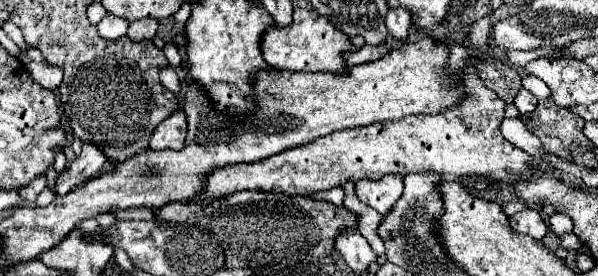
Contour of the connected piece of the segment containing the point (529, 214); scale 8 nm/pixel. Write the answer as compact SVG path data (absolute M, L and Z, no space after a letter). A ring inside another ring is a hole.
M525 208L521 212L517 212L515 216L509 218L511 222L511 228L519 234L527 234L535 240L541 240L545 234L547 234L547 224L543 222L541 214L533 208Z

